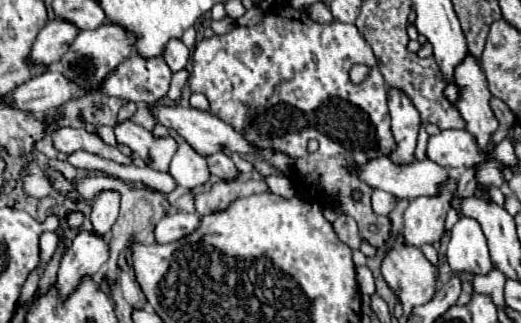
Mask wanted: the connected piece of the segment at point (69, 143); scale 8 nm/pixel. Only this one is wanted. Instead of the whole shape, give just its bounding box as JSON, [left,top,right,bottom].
[52,127,130,165]

